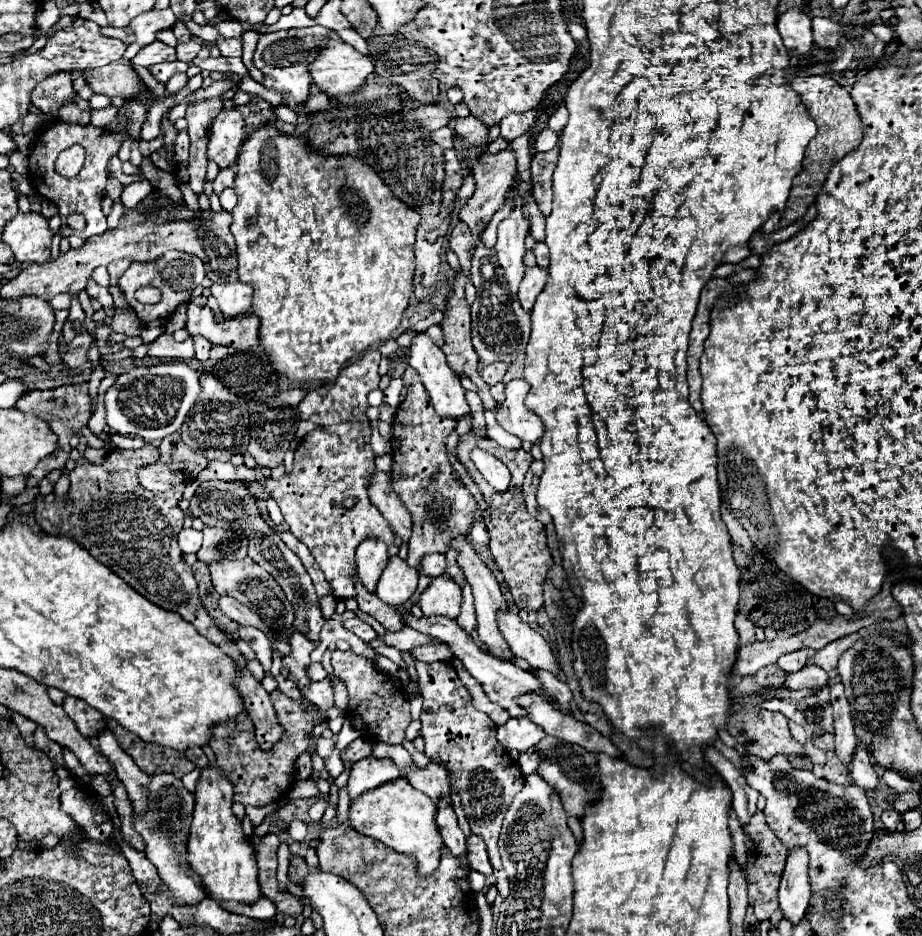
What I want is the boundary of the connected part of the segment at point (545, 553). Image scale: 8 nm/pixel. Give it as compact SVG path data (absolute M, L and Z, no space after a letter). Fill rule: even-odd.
M463 434L459 438L459 444L457 444L457 460L467 468L469 476L475 480L475 484L481 488L481 494L487 502L487 510L489 510L489 520L491 520L491 526L493 528L487 528L489 532L489 550L499 566L499 570L503 572L503 578L505 578L505 584L513 596L513 602L515 606L521 610L539 610L543 606L543 580L549 572L549 568L553 566L553 560L551 560L551 552L547 548L547 542L545 542L545 526L541 522L537 522L525 508L525 498L523 498L523 492L521 492L521 484L523 484L523 478L525 478L525 472L529 470L529 464L533 462L533 456L521 448L517 450L507 450L507 448L501 448L495 440L491 438L479 438L475 434ZM473 448L485 448L487 452L491 452L493 456L497 456L499 460L503 460L503 464L509 468L511 472L511 488L507 492L497 492L495 488L491 488L483 476L479 474L479 470L475 468L475 464L471 462L469 454Z

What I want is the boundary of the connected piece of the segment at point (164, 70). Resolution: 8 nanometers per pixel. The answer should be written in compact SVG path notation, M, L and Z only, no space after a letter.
M175 60L175 62L161 62L161 64L155 64L149 71L155 79L160 82L167 83L169 79L177 73L185 73L189 65L181 60Z

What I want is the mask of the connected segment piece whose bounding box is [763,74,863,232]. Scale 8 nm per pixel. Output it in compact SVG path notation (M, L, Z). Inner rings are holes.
M817 74L817 76L795 76L791 80L791 86L801 94L803 104L807 106L807 112L815 120L819 132L807 146L803 168L793 180L793 188L791 188L791 194L789 194L789 200L787 200L787 208L783 212L773 212L769 216L769 220L763 224L763 232L775 232L775 230L785 228L791 222L799 220L807 212L807 208L815 202L831 166L837 160L841 160L845 154L855 150L859 146L861 138L863 138L863 124L861 124L861 118L857 114L855 102L849 96L849 90L839 86L831 76L821 76L821 74ZM785 212L789 212L789 218L787 218Z

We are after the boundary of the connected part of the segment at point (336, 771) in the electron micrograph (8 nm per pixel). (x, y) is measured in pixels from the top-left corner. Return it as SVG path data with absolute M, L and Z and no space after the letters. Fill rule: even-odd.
M335 748L335 750L331 752L331 756L323 760L323 762L325 762L325 768L327 768L327 772L329 772L331 778L337 778L337 776L343 772L343 762L341 762L341 758L339 758L339 752L341 752L341 750Z

